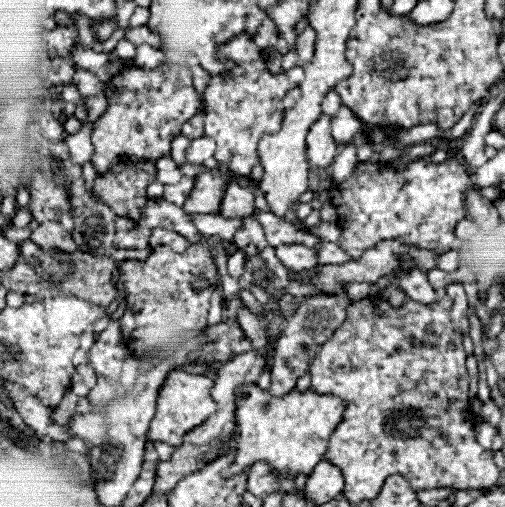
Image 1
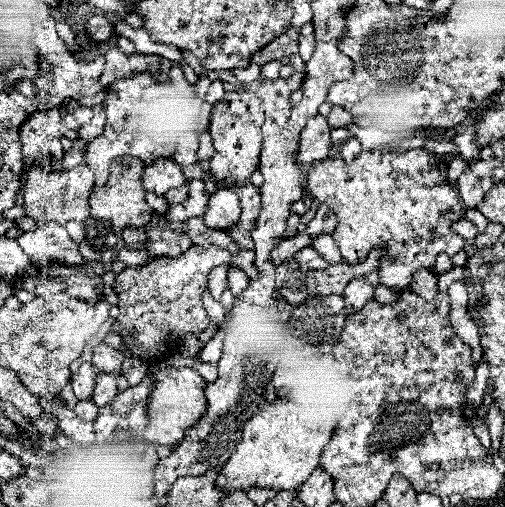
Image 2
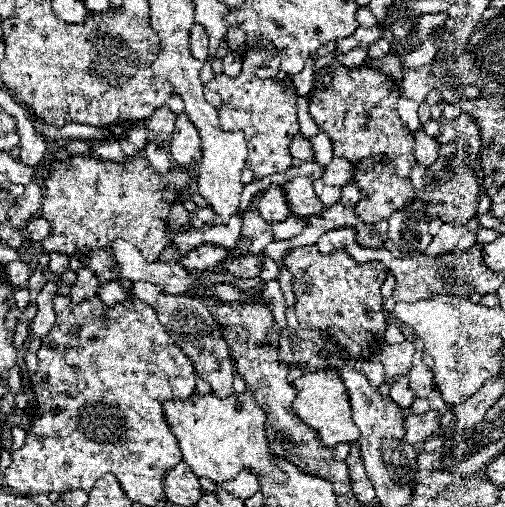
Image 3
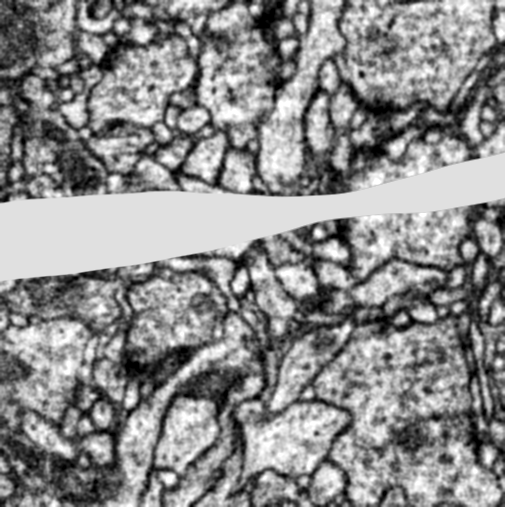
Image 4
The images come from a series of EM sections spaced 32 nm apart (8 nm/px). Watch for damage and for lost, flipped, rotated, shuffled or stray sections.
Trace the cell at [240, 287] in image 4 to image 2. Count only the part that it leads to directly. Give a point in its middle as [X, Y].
[238, 281]

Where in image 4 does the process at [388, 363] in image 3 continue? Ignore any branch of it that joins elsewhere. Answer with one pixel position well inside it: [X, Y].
[111, 377]

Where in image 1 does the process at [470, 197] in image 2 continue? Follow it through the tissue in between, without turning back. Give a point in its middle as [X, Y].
[485, 215]

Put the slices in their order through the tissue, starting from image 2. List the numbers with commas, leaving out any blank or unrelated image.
2, 3, 1, 4

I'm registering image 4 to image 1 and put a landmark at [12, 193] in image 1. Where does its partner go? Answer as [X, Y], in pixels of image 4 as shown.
[5, 152]

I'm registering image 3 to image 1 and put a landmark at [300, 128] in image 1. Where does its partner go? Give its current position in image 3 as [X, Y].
[204, 128]

